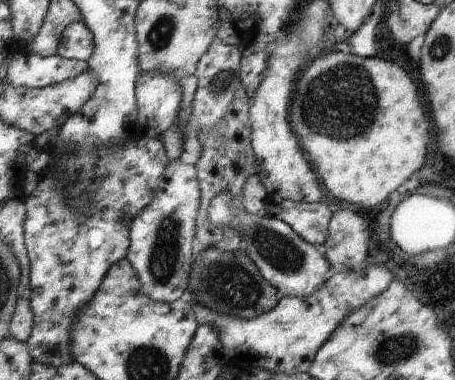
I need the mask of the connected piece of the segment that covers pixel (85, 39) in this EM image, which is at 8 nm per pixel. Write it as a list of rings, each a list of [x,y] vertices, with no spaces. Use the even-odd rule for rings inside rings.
[[[84,23],[70,24],[59,37],[56,54],[66,59],[88,61],[93,54],[94,38]]]

